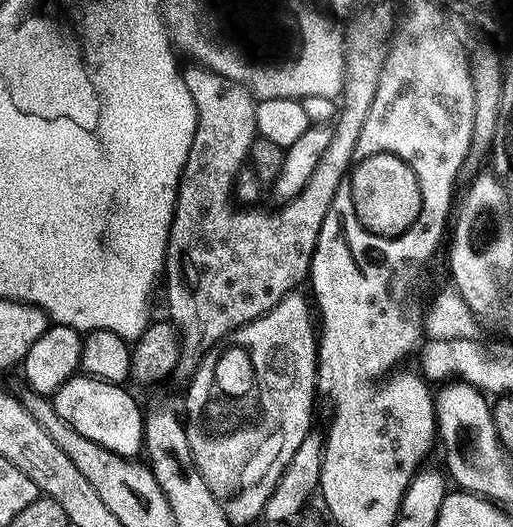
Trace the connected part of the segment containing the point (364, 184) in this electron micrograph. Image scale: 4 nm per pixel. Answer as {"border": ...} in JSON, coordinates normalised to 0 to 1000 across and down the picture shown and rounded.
{"border":[[[723,288],[704,298],[678,330],[688,402],[712,440],[733,448],[778,448],[827,398],[815,334],[791,307],[754,288]]]}

